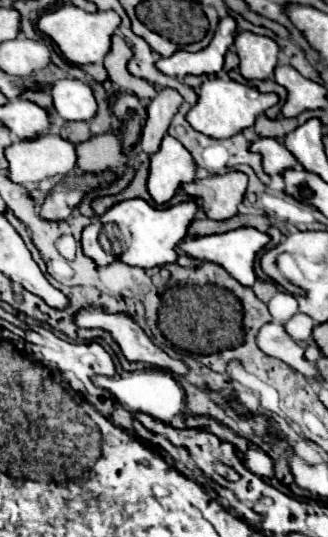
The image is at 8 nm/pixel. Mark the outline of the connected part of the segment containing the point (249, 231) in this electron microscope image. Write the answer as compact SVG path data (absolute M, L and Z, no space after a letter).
M238 228L224 234L212 234L212 236L198 236L198 238L186 238L178 244L178 248L196 258L196 260L208 260L220 264L232 278L236 278L242 286L252 286L256 282L254 274L254 258L256 254L270 242L270 236L256 230L256 228Z

